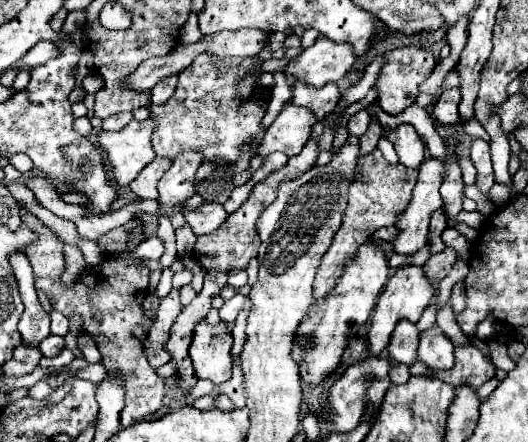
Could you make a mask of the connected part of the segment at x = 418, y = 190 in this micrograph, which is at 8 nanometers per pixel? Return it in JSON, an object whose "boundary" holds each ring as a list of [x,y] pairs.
{"boundary":[[[431,157],[419,167],[419,179],[417,179],[417,185],[413,189],[413,199],[407,205],[407,209],[399,215],[399,221],[395,221],[395,225],[393,225],[395,229],[399,229],[397,237],[391,241],[395,253],[409,255],[409,253],[417,253],[421,247],[427,245],[427,229],[429,229],[431,213],[435,213],[443,205],[443,199],[439,195],[439,187],[443,183],[443,175],[445,175],[445,165],[439,159]]]}

